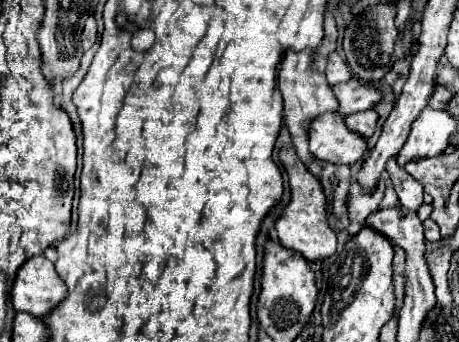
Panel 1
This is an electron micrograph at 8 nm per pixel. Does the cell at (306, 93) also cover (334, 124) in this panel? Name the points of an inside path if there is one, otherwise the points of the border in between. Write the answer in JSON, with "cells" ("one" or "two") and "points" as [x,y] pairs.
{"cells":"two","points":[[318,162],[309,150],[310,125],[314,119],[317,119],[324,113],[339,114]]}

